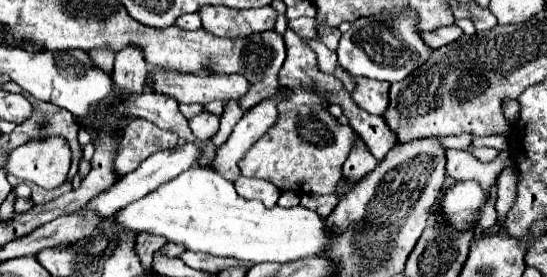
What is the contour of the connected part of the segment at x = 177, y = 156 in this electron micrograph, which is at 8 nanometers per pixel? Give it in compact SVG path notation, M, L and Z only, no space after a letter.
M188 142L184 146L176 146L176 148L156 152L152 156L148 156L134 172L120 178L110 190L98 194L92 202L88 202L88 208L92 208L94 212L100 212L100 216L104 216L104 218L110 218L112 212L118 212L120 208L128 206L132 200L138 200L140 196L146 196L148 192L156 190L160 184L164 184L168 180L174 180L176 176L180 176L182 172L192 168L196 164L196 160L200 158L200 154L202 154L202 148L198 144L192 144L192 142Z

